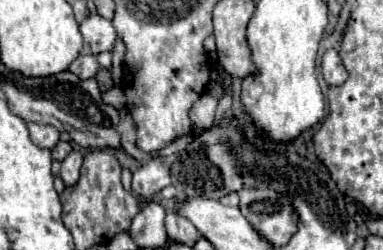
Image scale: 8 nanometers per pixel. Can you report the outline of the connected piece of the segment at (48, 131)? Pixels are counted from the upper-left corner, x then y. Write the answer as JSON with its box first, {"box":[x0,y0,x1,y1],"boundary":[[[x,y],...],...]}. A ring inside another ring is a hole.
{"box":[28,122,58,150],"boundary":[[[28,122],[28,130],[30,130],[30,138],[36,146],[42,146],[42,148],[50,150],[58,142],[58,130],[54,126]]]}

